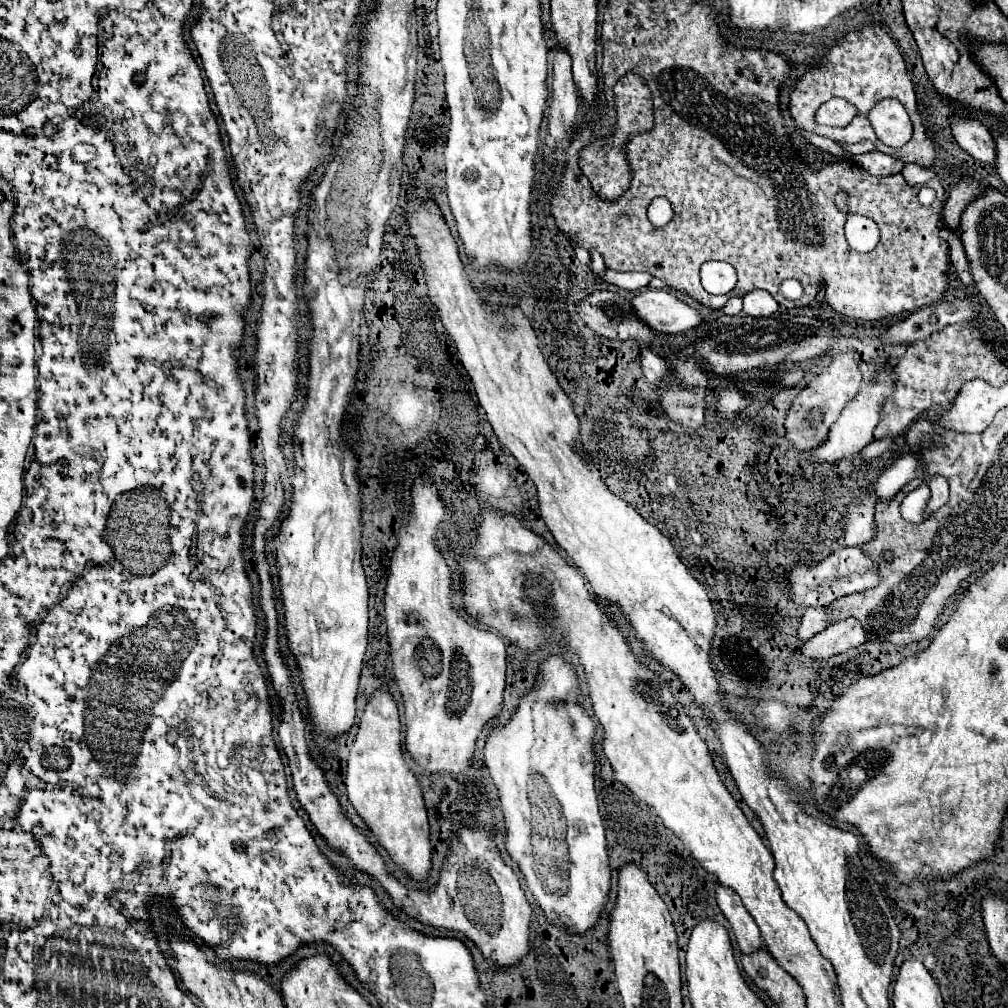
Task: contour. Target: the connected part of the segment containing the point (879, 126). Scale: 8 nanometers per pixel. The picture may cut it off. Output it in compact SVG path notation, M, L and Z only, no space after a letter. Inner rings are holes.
M886 98L880 100L870 112L868 120L874 122L876 136L888 146L902 146L912 136L912 124L898 100Z

